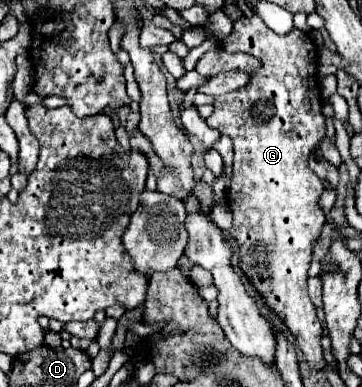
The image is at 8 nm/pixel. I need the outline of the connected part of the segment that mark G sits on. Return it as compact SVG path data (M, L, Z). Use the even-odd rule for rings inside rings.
M242 17L234 23L232 35L222 43L226 51L244 51L262 61L262 69L250 73L252 79L246 87L216 97L214 107L216 111L206 119L206 123L218 129L222 135L228 135L234 143L234 165L232 165L232 185L228 191L228 207L234 215L230 235L236 243L236 253L240 259L240 269L256 287L260 297L264 297L266 305L280 317L286 329L292 333L294 341L304 353L304 359L312 371L320 371L326 367L320 337L322 337L322 323L316 317L316 307L312 305L306 293L306 279L308 267L312 261L312 249L320 231L326 223L324 209L320 207L318 199L324 191L324 183L316 177L310 169L308 159L314 153L320 139L326 135L324 115L322 115L322 97L320 85L316 75L316 47L310 41L308 33L304 31L290 31L288 35L280 37L274 35L272 29L264 25L264 21L254 17Z

